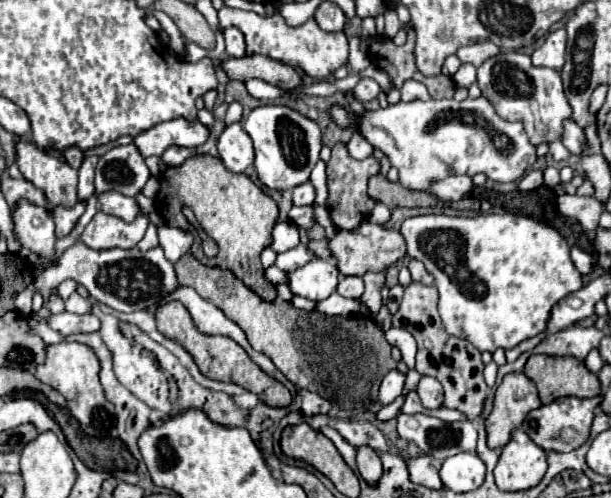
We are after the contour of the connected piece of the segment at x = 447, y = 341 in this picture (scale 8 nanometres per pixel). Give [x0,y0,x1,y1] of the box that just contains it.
[393,283,487,419]

